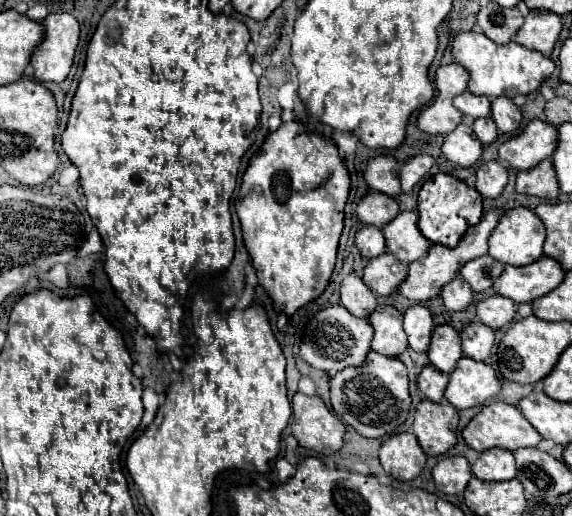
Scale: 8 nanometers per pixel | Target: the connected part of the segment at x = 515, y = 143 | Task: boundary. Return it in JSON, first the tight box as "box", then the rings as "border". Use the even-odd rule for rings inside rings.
{"box":[498,120,556,170],"border":[[[532,120],[522,132],[504,140],[498,154],[500,160],[508,162],[512,168],[528,170],[556,150],[556,140],[554,126],[542,120]]]}

